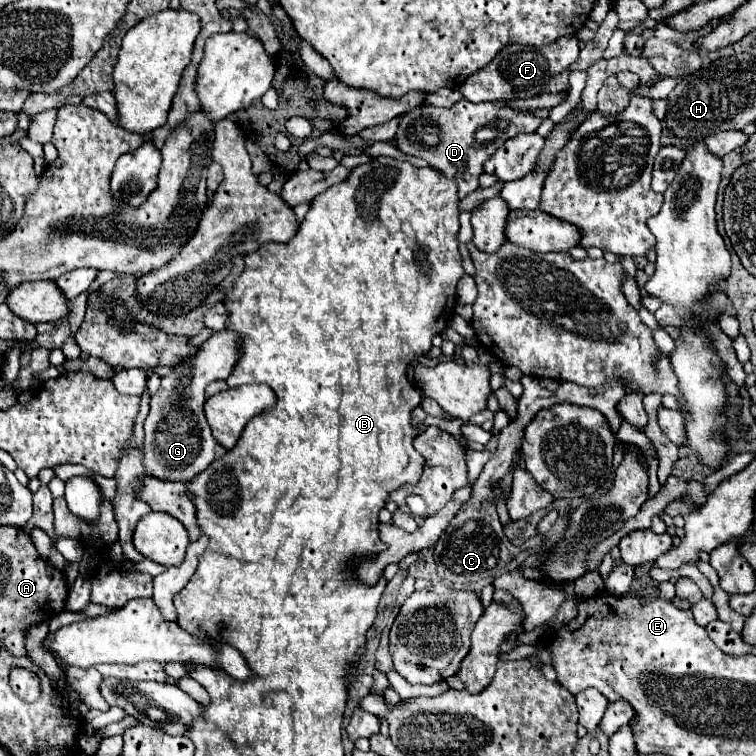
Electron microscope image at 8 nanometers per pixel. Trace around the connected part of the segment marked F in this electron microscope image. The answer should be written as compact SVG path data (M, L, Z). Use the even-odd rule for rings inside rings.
M560 37L558 41L544 47L526 47L518 43L506 45L490 65L482 67L478 73L470 75L462 85L462 95L474 103L486 101L502 101L502 99L518 99L518 97L534 97L544 85L558 73L566 71L578 59L578 37Z

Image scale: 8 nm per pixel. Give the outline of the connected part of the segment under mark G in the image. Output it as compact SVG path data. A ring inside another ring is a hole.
M222 329L212 333L212 337L196 349L194 357L186 357L182 365L176 365L162 379L162 385L150 401L150 413L144 421L146 437L142 445L142 465L148 477L188 483L216 459L216 441L204 417L204 391L208 383L228 379L236 365L234 361L240 357L238 351L240 335Z

